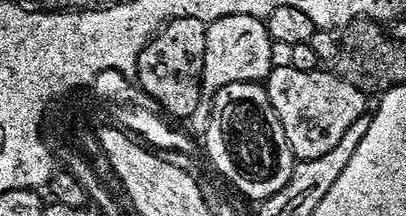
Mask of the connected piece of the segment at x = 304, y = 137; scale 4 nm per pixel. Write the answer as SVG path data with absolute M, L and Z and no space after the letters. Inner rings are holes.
M278 63L264 80L268 99L272 99L276 115L280 115L280 127L284 127L288 147L292 147L298 161L325 155L331 147L336 147L349 125L367 112L366 97L357 89L359 86L344 80L337 72L325 73L324 69L300 71L289 63Z

